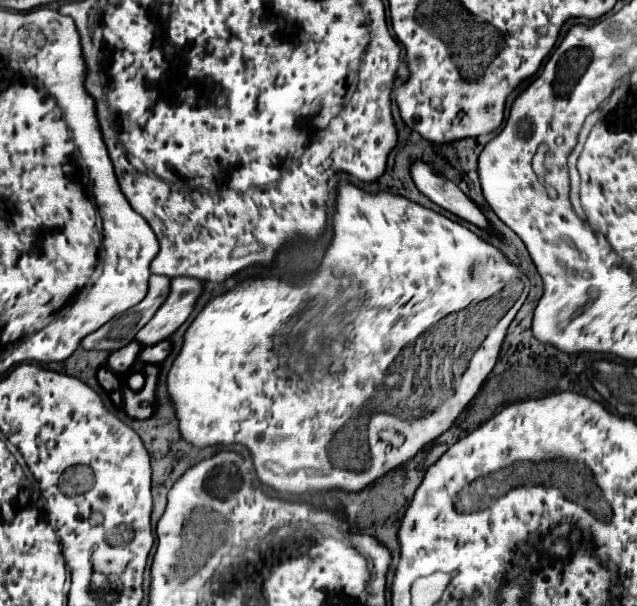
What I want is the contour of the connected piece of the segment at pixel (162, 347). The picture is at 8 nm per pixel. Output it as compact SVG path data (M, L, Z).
M164 339L164 341L156 343L156 345L144 347L142 353L140 353L140 359L144 363L162 363L170 355L170 349L172 349L172 343L168 339Z

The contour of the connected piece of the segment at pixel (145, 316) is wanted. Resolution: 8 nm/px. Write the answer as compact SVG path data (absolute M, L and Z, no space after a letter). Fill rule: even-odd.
M152 275L148 295L136 307L128 309L124 315L108 321L98 331L84 337L80 345L84 349L104 349L104 351L118 351L126 347L130 341L134 341L138 329L142 329L150 321L150 317L154 317L162 301L166 301L168 293L170 279L162 275Z

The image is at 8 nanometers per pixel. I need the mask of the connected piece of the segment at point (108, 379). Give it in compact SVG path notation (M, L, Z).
M102 367L102 369L100 369L100 373L98 373L98 381L100 381L100 385L102 385L108 393L116 391L116 389L118 389L118 385L120 385L118 377L116 377L110 369L106 369L106 367Z

